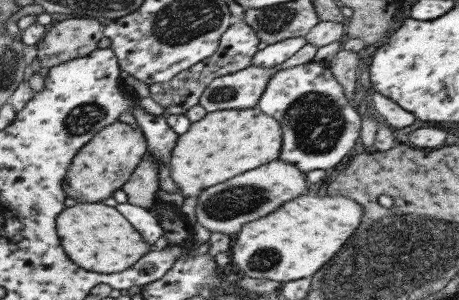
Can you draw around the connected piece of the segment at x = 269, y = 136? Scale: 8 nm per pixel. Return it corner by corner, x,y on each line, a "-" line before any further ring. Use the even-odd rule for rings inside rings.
256,107
207,112
200,120
190,123
186,132
177,135
168,159
170,180
184,198
198,196
205,188
277,160
280,147
280,124

